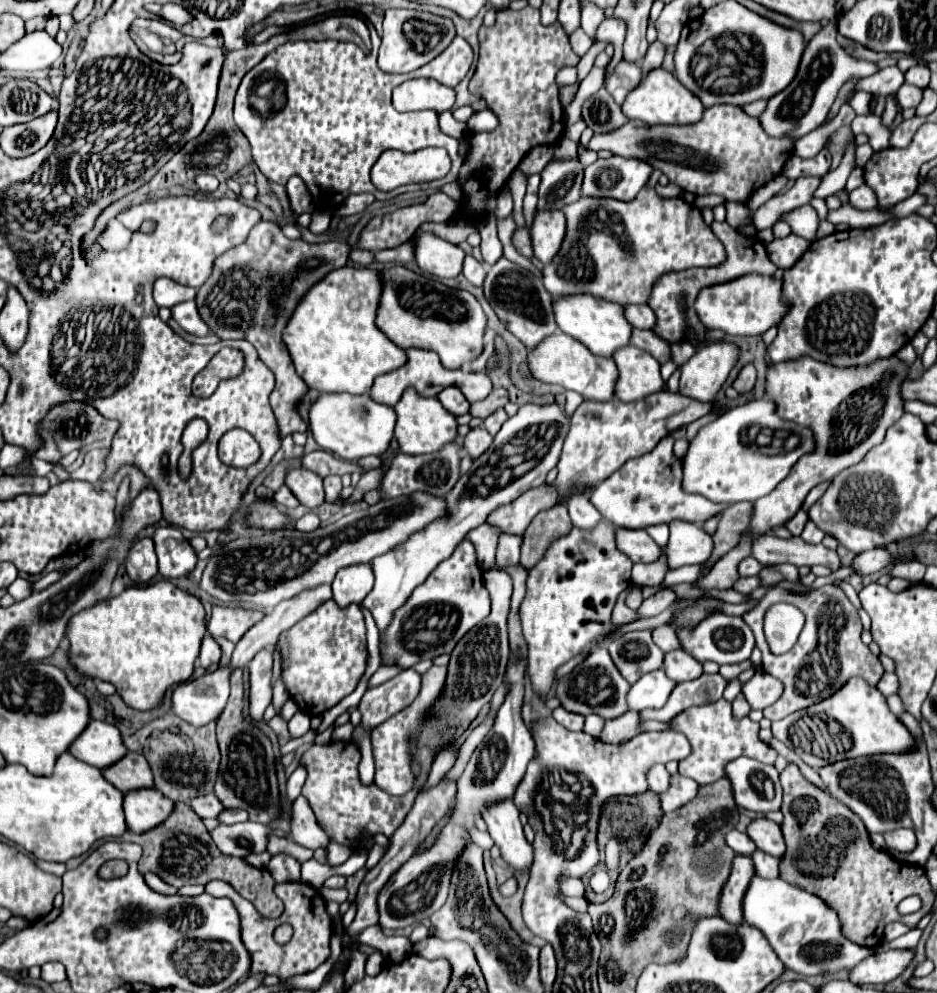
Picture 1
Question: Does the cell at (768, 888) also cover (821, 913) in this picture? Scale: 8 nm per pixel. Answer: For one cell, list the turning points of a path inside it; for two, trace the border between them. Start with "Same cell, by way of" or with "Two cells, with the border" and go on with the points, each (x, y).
Same cell, by way of (792, 910)

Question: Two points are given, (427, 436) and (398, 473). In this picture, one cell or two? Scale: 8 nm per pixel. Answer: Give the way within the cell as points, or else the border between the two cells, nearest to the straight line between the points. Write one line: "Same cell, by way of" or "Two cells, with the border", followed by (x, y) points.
Two cells, with the border (399, 452), (413, 456), (435, 453), (442, 449), (442, 447), (445, 444), (450, 444), (452, 441), (458, 439)

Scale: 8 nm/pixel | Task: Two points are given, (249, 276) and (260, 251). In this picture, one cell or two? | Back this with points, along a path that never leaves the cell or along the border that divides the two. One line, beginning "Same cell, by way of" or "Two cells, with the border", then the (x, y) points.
Same cell, by way of (254, 275)

